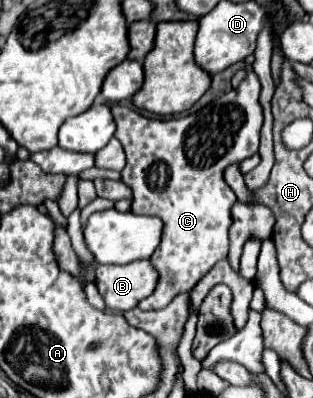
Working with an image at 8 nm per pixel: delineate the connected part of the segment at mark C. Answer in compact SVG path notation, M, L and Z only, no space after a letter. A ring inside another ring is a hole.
M248 70L248 76L236 90L188 116L154 120L132 108L112 104L110 110L116 122L114 136L126 152L122 180L134 190L130 212L158 216L164 222L162 242L150 258L158 272L158 284L138 308L160 310L168 306L176 294L190 292L218 260L228 256L232 206L238 198L224 184L224 170L258 152L262 126L258 96L258 76Z

